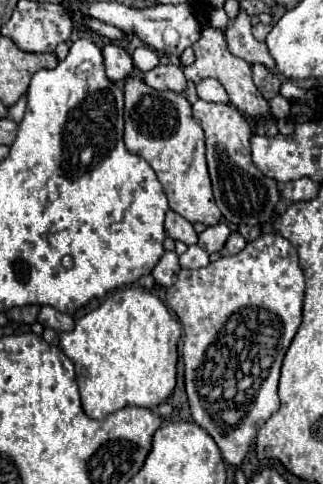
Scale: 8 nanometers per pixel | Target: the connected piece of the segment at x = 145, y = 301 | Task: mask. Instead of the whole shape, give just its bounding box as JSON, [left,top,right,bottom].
[59,287,181,419]

